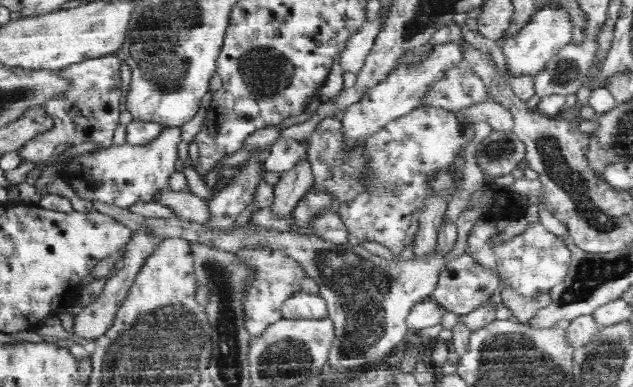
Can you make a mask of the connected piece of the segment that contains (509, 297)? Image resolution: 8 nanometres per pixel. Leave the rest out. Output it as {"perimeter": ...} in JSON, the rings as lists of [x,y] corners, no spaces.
{"perimeter":[[[511,286],[504,287],[501,295],[504,306],[513,312],[512,316],[526,324],[536,316],[540,309],[550,306],[552,300],[550,292],[538,292],[536,296],[524,296]]]}

